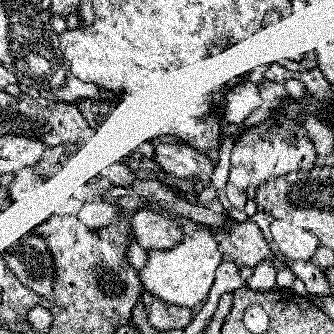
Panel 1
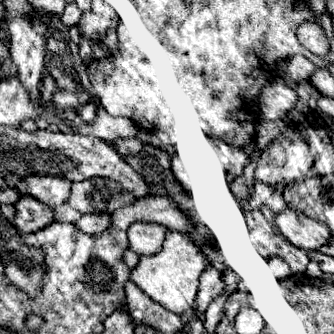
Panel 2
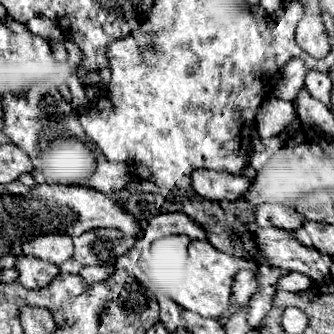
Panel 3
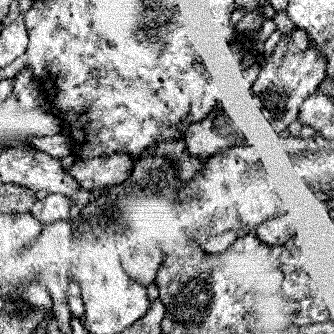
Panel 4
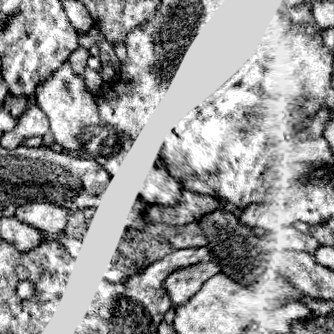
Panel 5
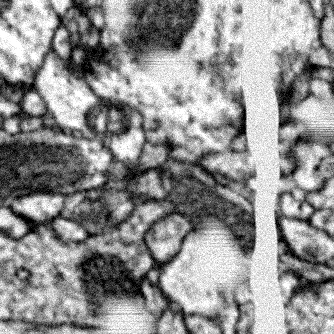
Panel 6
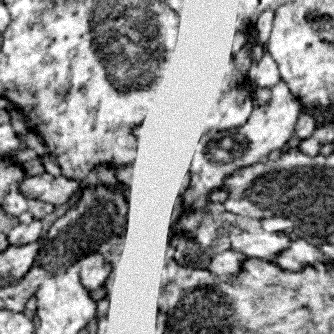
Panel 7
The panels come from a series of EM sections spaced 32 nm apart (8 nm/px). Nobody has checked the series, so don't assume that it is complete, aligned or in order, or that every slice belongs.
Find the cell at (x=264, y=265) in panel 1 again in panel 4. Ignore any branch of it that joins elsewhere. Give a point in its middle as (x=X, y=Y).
(x=39, y=297)

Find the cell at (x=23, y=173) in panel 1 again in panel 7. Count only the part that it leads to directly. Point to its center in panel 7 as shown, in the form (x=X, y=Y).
(x=303, y=253)

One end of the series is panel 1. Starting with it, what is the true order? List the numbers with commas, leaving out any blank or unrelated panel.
1, 2, 3, 4, 5, 6, 7

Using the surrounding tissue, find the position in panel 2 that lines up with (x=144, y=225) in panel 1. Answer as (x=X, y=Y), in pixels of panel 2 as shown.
(x=135, y=233)

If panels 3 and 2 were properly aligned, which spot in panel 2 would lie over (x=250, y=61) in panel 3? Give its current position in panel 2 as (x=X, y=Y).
(x=269, y=28)

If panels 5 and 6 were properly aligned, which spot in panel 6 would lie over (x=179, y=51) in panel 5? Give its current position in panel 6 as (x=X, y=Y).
(x=169, y=22)

